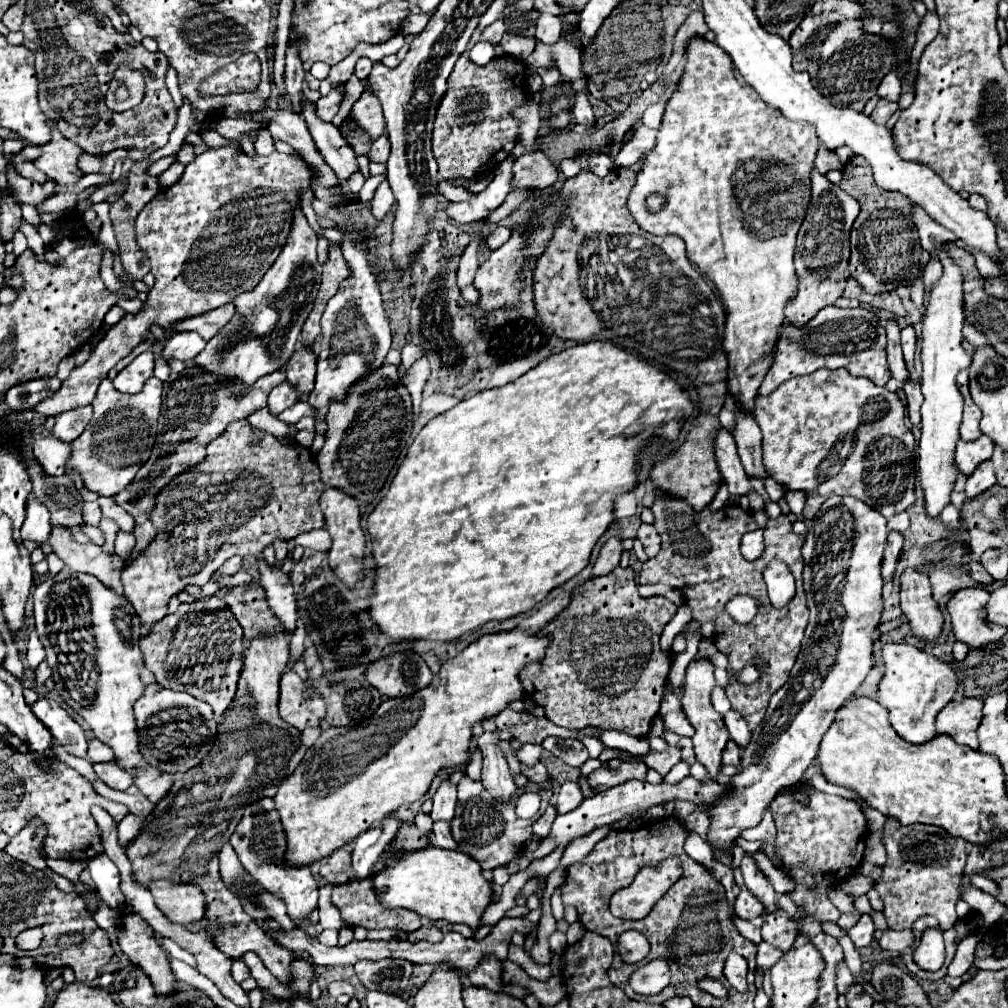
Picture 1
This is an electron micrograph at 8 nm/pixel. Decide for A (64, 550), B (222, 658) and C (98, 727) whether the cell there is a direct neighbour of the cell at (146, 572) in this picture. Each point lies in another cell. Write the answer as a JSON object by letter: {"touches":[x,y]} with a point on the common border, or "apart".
{"A":{"touches":[121,584]},"B":{"touches":[153,627]},"C":{"touches":[135,613]}}

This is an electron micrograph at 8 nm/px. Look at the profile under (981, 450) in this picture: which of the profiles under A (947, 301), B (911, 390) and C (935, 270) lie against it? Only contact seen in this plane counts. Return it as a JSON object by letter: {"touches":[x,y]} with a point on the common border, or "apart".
{"A":{"touches":[954,456]},"B":"apart","C":"apart"}

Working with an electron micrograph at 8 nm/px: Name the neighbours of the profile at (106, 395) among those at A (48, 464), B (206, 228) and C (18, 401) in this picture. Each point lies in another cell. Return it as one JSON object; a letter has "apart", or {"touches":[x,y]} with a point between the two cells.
{"A":{"touches":[68,459]},"B":{"touches":[97,390]},"C":"apart"}

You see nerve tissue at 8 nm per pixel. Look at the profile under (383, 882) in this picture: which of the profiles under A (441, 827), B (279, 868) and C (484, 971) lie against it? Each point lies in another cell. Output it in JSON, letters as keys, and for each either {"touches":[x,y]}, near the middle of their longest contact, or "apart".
{"A":{"touches":[445,848]},"B":"apart","C":"apart"}

